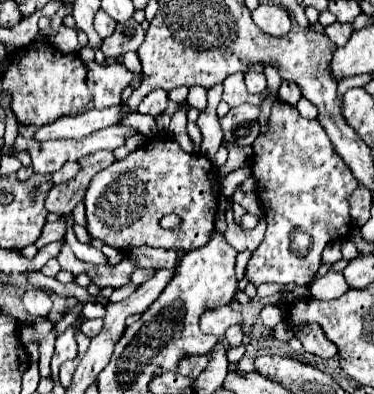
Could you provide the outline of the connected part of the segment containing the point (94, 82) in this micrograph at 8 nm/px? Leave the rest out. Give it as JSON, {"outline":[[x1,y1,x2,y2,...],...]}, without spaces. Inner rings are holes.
{"outline":[[97,61,87,63,87,87,93,95,93,105,97,109,107,109,121,103,123,81,125,87,131,85,133,79,143,81,143,73,131,73,129,69,123,71,121,65,99,65]]}

